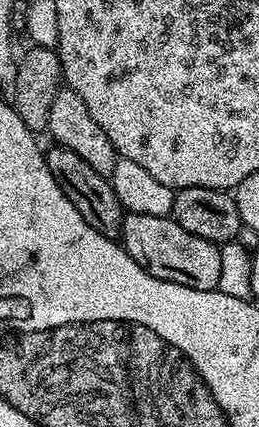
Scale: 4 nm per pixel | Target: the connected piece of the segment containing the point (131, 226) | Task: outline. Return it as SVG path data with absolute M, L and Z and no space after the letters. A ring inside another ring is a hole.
M126 213L122 218L120 244L132 259L136 259L136 263L140 263L140 267L144 267L144 271L148 271L148 275L156 275L156 279L180 283L200 291L217 289L220 283L219 246L208 239L200 239L200 235L192 235L192 231L184 231L173 216Z

